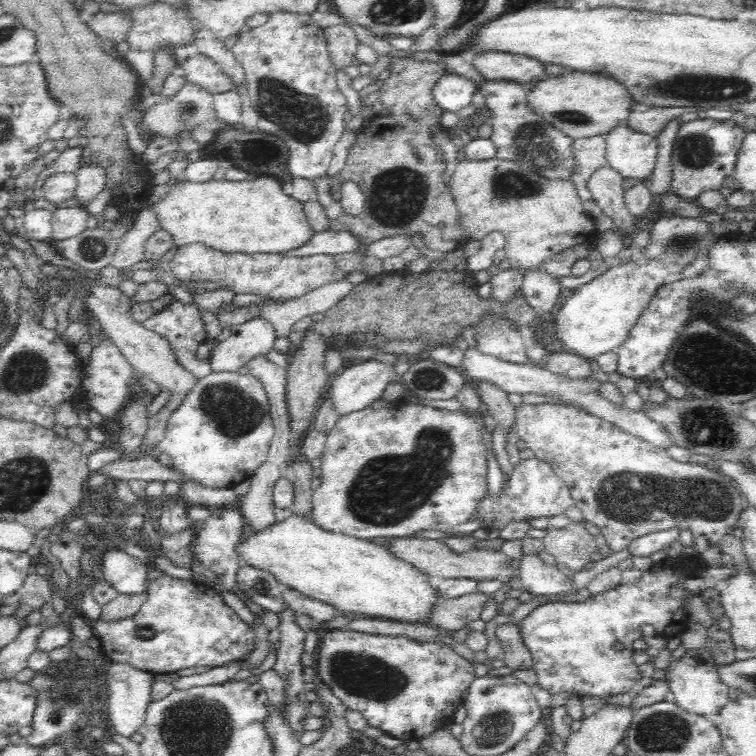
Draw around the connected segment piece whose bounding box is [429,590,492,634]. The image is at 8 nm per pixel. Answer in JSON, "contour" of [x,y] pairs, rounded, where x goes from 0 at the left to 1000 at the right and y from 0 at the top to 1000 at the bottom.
{"contour":[[[627,782],[607,790],[579,792],[570,810],[569,825],[594,839],[636,819],[636,810],[651,786]]]}

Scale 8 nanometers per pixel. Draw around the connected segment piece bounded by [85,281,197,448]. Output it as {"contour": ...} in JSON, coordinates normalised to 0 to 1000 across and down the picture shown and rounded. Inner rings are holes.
{"contour":[[[128,372],[114,390],[116,399],[112,405],[119,418],[127,421],[135,430],[139,444],[159,463],[175,488],[205,505],[212,519],[216,516],[224,519],[220,534],[198,550],[193,577],[187,585],[187,593],[201,593],[217,579],[226,548],[243,532],[246,522],[257,513],[261,500],[235,480],[220,448],[205,439],[193,437],[185,427],[177,425],[173,410],[169,409],[173,394],[160,385],[160,381],[148,381]]]}

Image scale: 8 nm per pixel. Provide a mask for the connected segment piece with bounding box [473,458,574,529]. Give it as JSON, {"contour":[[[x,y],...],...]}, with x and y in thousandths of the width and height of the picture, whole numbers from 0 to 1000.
{"contour":[[[712,606],[690,607],[673,631],[672,640],[665,640],[661,656],[648,657],[644,652],[626,680],[626,685],[640,688],[643,700],[653,698],[656,693],[664,700],[675,688],[700,690],[714,683],[728,685],[746,680],[746,676],[758,668],[753,646],[733,627],[728,614]]]}

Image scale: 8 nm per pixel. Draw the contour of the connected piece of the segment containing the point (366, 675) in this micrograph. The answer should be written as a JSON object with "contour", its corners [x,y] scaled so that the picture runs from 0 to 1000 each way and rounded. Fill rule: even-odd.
{"contour":[[[460,831],[452,833],[443,833],[433,837],[426,844],[426,851],[422,853],[423,870],[418,876],[418,898],[419,902],[427,902],[433,905],[439,917],[458,934],[458,938],[474,942],[481,951],[484,960],[499,962],[508,970],[521,975],[529,976],[529,979],[540,980],[542,978],[560,978],[574,968],[583,964],[591,964],[602,962],[603,954],[607,950],[610,934],[614,929],[611,917],[618,914],[622,909],[623,902],[628,897],[627,880],[619,877],[610,866],[606,866],[606,861],[597,853],[593,853],[582,847],[566,849],[553,849],[545,847],[538,841],[500,841],[500,839],[489,839],[480,836],[471,836]]]}

